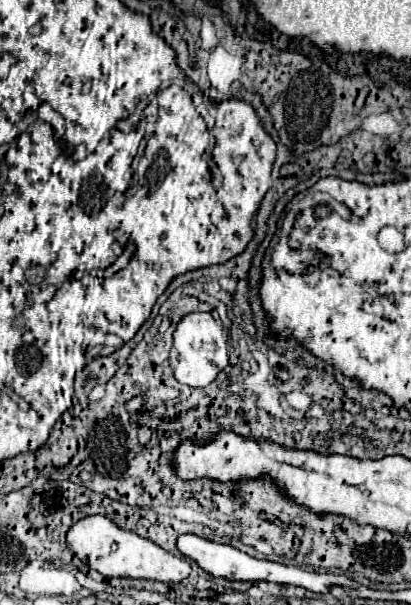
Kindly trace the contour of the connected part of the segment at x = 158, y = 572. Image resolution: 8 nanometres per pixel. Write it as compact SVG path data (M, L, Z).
M90 515L74 523L68 531L68 547L72 553L82 559L90 569L96 569L104 577L128 577L128 579L152 579L162 583L180 583L190 575L190 563L182 557L176 557L150 539L144 539L136 533L116 527L104 515Z

